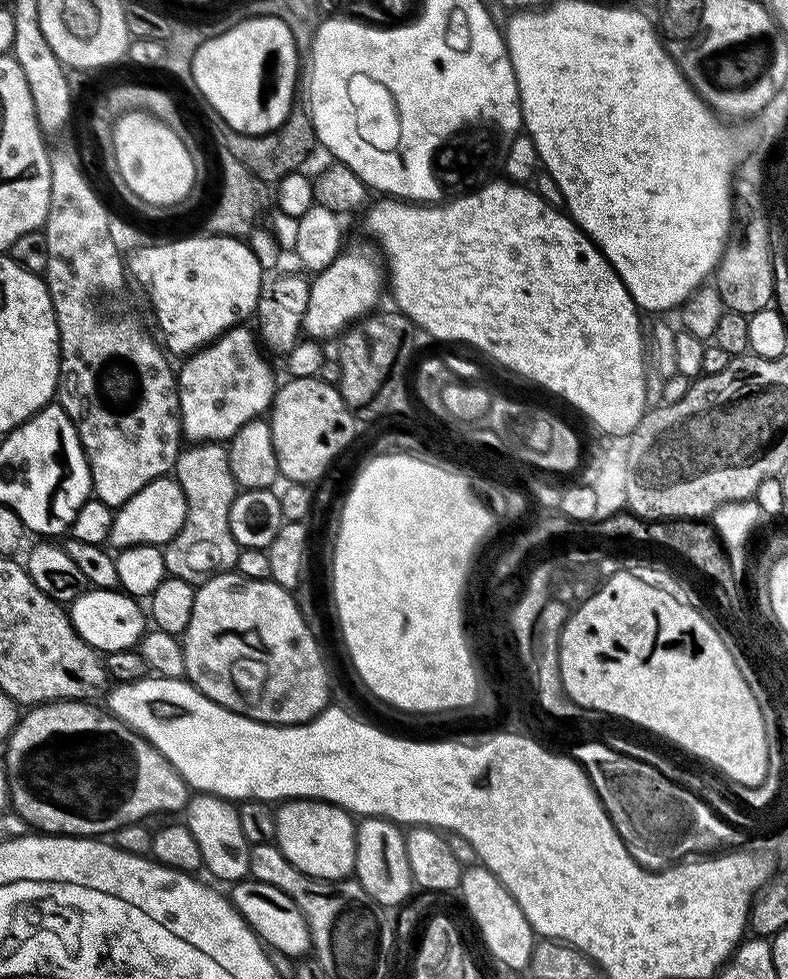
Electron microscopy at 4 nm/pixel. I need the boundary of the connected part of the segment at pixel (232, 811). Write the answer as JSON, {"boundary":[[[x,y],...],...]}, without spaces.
{"boundary":[[[196,794],[188,801],[186,823],[198,850],[202,850],[202,865],[212,876],[227,882],[239,882],[248,876],[250,845],[246,834],[242,834],[242,822],[238,822],[239,807],[222,796]]]}

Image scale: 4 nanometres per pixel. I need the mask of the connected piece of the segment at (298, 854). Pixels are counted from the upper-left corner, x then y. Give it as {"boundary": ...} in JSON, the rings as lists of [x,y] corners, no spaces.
{"boundary":[[[299,798],[283,801],[283,803],[276,808],[276,838],[274,843],[277,848],[282,850],[284,857],[286,857],[299,872],[307,876],[312,876],[316,880],[343,880],[353,875],[356,866],[356,824],[354,823],[353,817],[336,804],[328,804],[324,800],[302,800]]]}

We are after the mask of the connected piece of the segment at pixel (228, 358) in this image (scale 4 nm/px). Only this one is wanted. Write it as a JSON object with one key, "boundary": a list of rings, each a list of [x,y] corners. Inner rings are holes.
{"boundary":[[[248,326],[229,328],[211,344],[187,357],[181,368],[179,365],[180,430],[185,441],[192,444],[231,441],[244,426],[271,409],[278,379],[260,353],[257,333],[244,327]]]}

